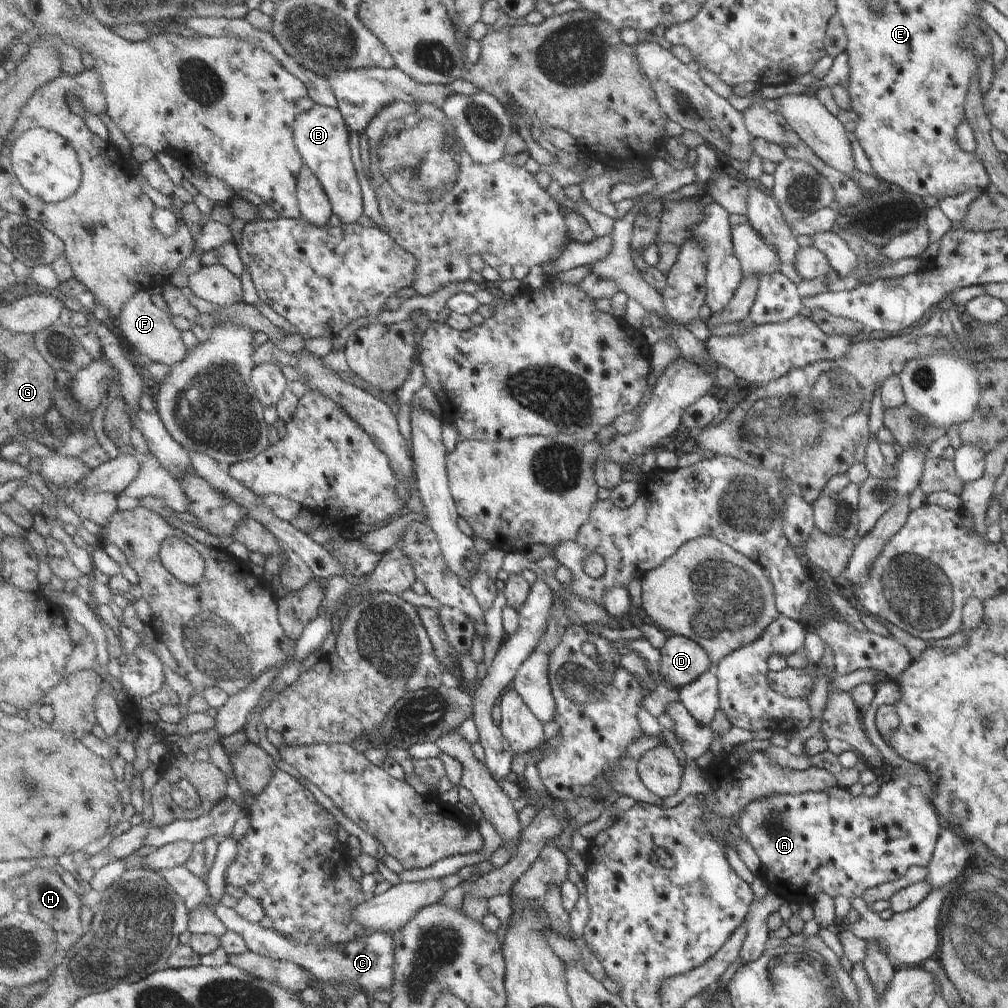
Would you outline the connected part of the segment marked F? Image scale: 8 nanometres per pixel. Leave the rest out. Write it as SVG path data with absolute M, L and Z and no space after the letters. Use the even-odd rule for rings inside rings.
M140 291L123 306L120 316L115 321L116 330L136 352L147 355L152 362L173 367L185 360L189 349L181 340L180 331L171 324L171 316L152 302L149 292Z

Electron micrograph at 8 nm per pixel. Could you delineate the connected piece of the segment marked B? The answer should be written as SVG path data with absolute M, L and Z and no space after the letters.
M316 105L311 111L297 118L294 142L305 165L320 180L321 187L332 203L333 213L342 223L357 223L366 214L359 170L352 160L350 128L339 108Z

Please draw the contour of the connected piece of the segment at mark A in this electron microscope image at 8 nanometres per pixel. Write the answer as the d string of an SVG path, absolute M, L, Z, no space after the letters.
M890 681L879 684L868 708L861 715L861 727L867 743L875 746L883 762L891 765L895 774L887 783L880 784L876 796L851 796L847 789L830 787L818 792L771 794L749 802L737 818L736 826L759 859L758 875L767 888L783 902L801 904L819 892L831 899L843 896L849 900L861 897L868 888L900 878L912 865L925 867L931 859L941 830L930 800L924 794L932 792L934 785L918 766L901 759L879 737L875 728L875 712L882 705L893 705L899 698L897 687Z

